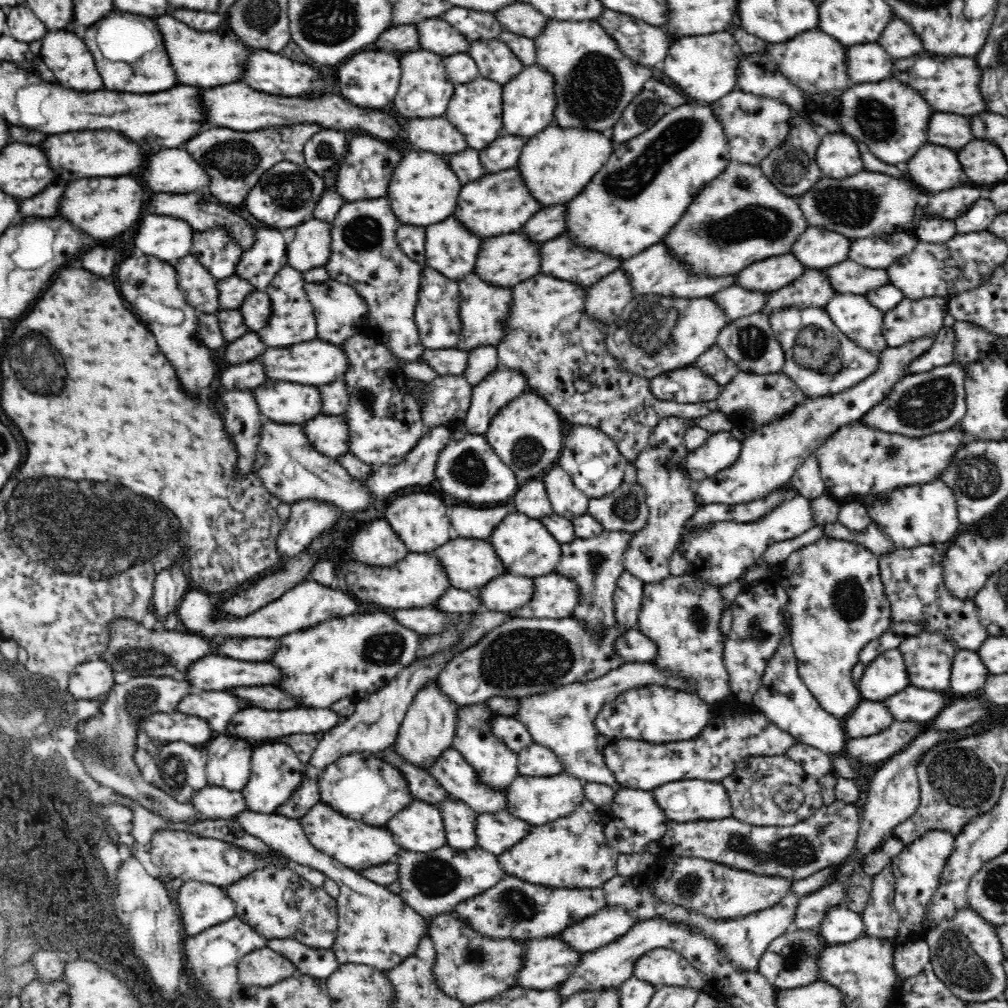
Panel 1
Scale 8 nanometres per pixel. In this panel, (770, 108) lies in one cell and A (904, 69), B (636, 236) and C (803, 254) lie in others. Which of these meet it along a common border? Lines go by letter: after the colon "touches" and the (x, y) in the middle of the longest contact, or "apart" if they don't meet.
A: apart
B: touches (723, 131)
C: apart

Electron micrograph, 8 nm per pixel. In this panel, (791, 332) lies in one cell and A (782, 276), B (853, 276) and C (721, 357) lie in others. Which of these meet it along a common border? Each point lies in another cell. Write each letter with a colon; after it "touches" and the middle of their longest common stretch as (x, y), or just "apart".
A: apart
B: apart
C: apart

